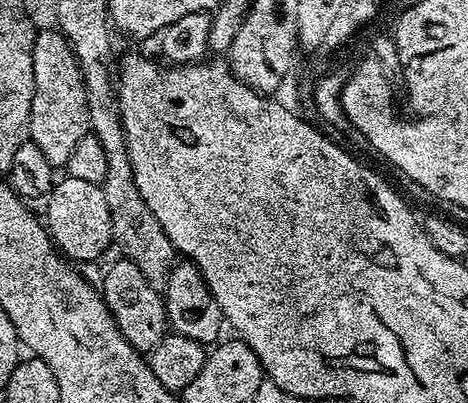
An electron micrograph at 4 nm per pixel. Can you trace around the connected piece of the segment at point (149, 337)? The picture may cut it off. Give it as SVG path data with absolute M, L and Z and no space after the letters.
M119 257L119 260L107 271L107 276L101 282L101 294L107 301L107 307L115 314L120 329L128 341L138 351L150 353L164 335L168 334L167 304L160 288L154 287L141 273L141 269L133 260Z

